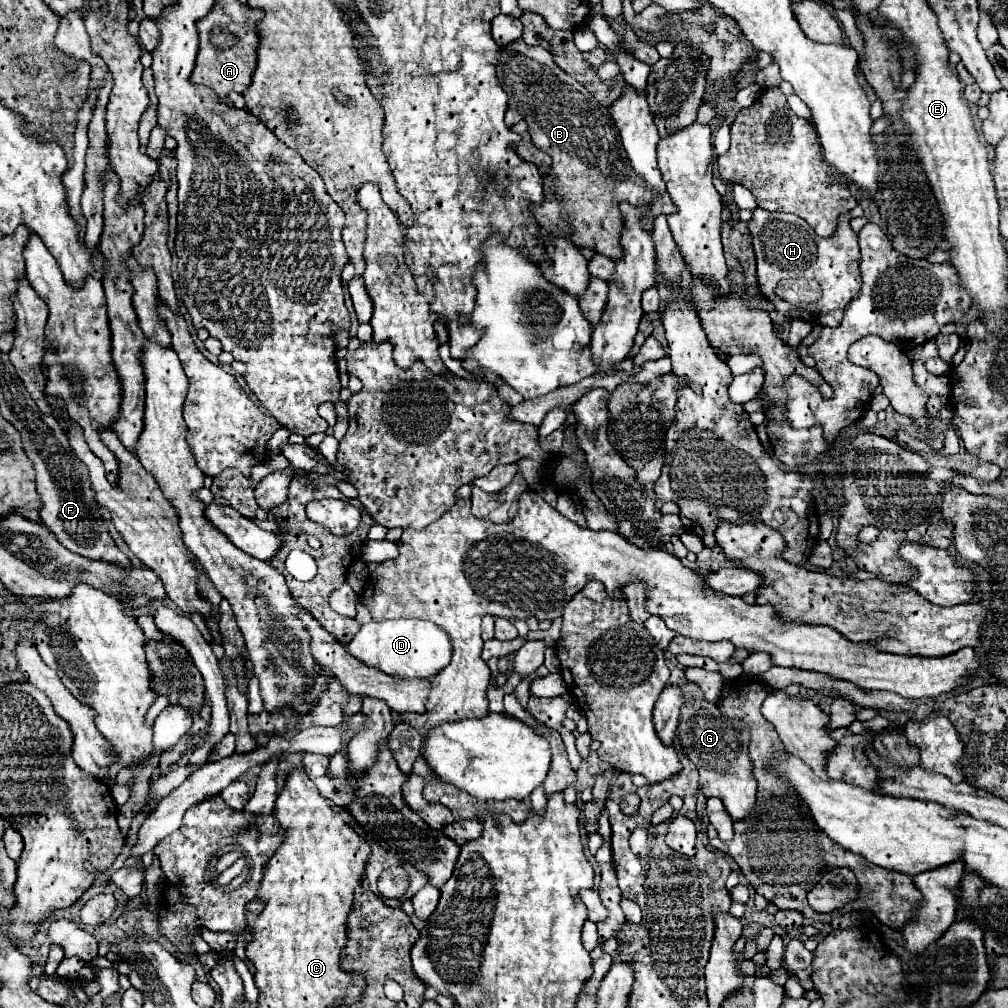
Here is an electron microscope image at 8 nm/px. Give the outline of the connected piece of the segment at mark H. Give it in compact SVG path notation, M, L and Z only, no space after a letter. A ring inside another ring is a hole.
M757 208L749 222L749 232L753 236L753 248L757 254L757 280L761 292L773 302L773 306L791 318L803 318L811 324L837 326L843 318L845 306L861 290L859 276L859 246L857 234L849 226L851 214L841 214L839 228L831 238L819 238L813 228L795 214L765 212ZM783 278L813 278L821 284L821 300L807 308L807 314L793 314L799 308L793 308L785 300L777 300L773 288Z

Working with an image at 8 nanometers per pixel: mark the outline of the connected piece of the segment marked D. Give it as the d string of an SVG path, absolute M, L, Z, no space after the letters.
M389 620L389 622L369 622L363 624L355 638L347 644L351 656L361 660L367 666L383 670L385 674L401 676L401 678L425 678L431 680L437 672L441 672L451 662L451 642L449 636L427 620Z

